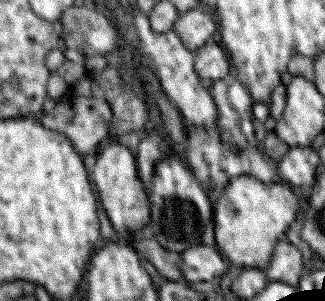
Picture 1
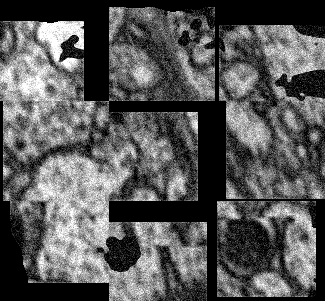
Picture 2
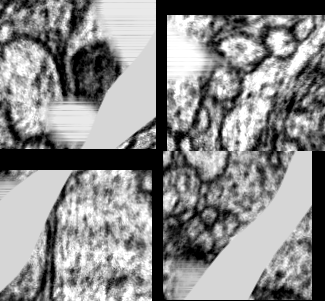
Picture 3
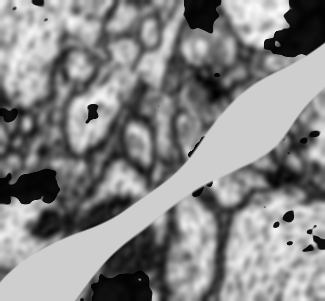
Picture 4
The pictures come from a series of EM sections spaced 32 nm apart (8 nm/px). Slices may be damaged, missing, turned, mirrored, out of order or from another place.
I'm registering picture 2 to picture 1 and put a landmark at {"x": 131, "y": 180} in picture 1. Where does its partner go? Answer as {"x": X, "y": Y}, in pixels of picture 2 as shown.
{"x": 168, "y": 229}

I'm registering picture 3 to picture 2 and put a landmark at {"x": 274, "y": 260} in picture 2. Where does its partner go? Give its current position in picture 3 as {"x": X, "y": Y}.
{"x": 71, "y": 95}

